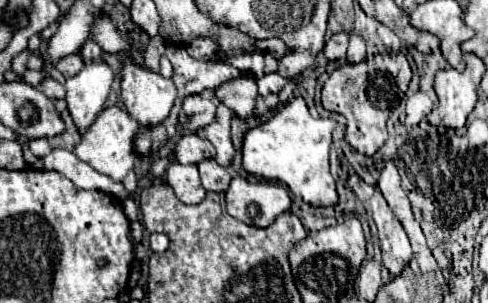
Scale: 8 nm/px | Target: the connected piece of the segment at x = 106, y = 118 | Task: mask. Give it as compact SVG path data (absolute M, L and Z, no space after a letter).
M118 106L106 108L96 120L94 124L82 134L82 140L76 144L74 154L90 164L96 172L110 176L116 182L122 182L124 176L134 168L136 162L136 148L134 148L134 138L138 134L140 126Z

